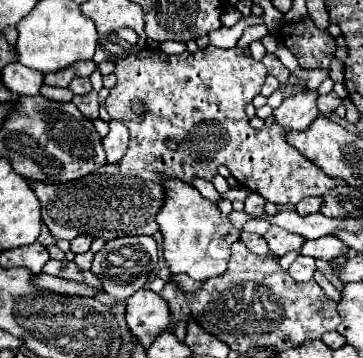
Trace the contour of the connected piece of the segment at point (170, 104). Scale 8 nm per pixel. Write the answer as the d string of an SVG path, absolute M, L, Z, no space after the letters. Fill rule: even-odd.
M144 48L134 56L126 56L116 62L114 70L118 84L110 90L110 96L104 100L104 108L110 118L120 120L130 130L128 152L118 164L104 164L96 172L68 184L42 184L38 180L28 180L28 186L36 192L42 204L42 222L48 226L50 234L56 240L74 240L76 236L92 236L102 240L114 240L122 236L140 236L156 234L160 226L156 224L156 214L164 204L164 180L176 178L192 184L196 178L212 180L218 174L220 166L228 166L232 176L248 190L258 192L268 202L274 204L298 204L306 196L324 196L324 192L344 186L344 180L326 176L316 164L304 158L296 148L286 142L286 134L272 124L270 128L254 130L248 124L246 104L260 94L260 88L266 78L266 68L262 62L256 62L252 56L246 56L240 48L212 48L198 50L196 54L176 54L168 56L156 48ZM134 100L144 104L144 114L132 110ZM166 140L176 142L176 150L166 146Z

